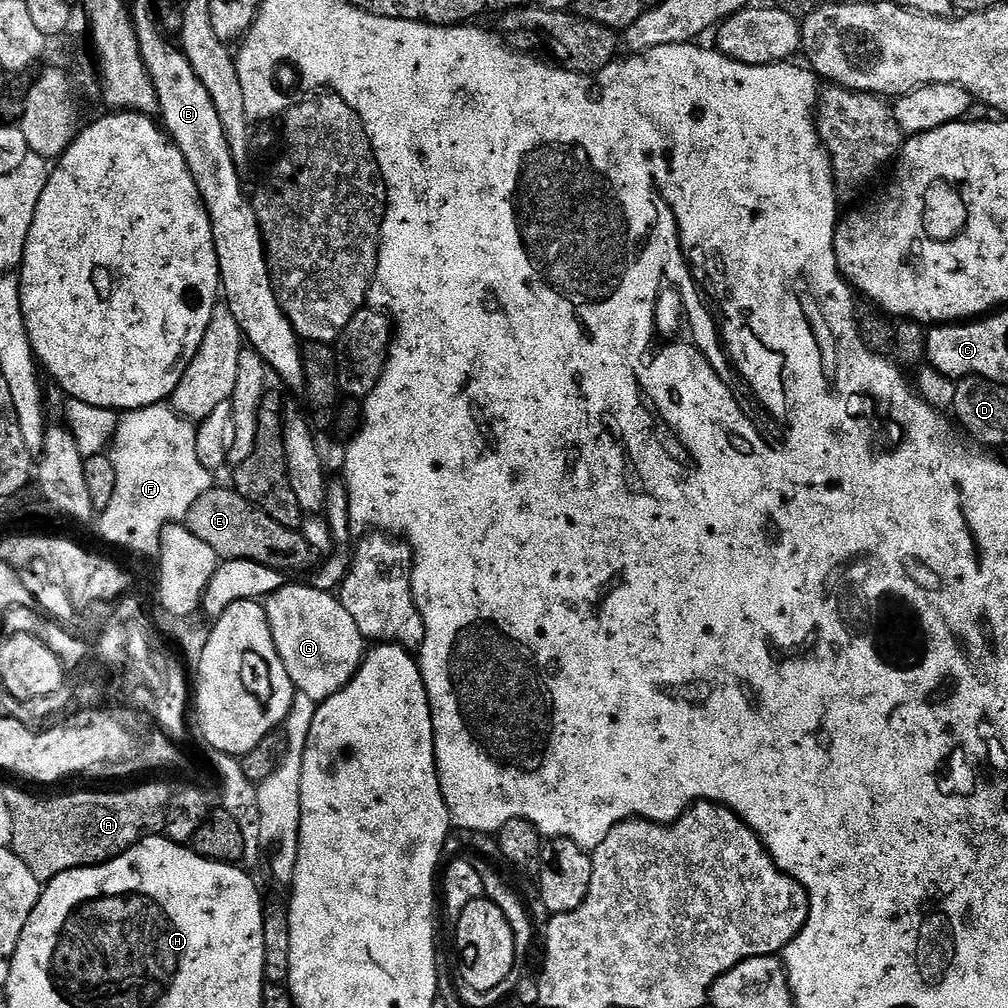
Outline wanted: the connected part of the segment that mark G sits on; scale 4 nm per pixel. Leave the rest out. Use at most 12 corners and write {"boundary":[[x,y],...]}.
{"boundary":[[288,582],[267,598],[297,693],[356,677],[366,641],[339,598]]}

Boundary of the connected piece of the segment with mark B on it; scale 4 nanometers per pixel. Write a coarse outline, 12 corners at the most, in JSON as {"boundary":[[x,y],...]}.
{"boundary":[[134,16],[162,127],[208,211],[223,299],[285,389],[302,344],[222,118],[194,66]]}

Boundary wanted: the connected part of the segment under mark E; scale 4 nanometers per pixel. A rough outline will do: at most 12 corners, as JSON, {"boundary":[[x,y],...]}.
{"boundary":[[232,486],[190,506],[186,527],[221,561],[313,567],[303,531]]}

